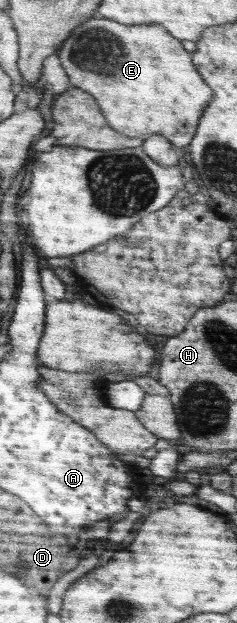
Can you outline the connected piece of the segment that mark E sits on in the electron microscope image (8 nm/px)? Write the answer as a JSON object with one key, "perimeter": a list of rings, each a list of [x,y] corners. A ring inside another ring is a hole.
{"perimeter":[[[93,18],[76,26],[59,48],[58,56],[70,84],[88,92],[97,101],[108,126],[128,136],[145,140],[154,134],[164,136],[173,146],[183,148],[195,136],[201,112],[207,108],[213,90],[199,76],[191,54],[184,50],[181,41],[157,24],[127,26],[115,20]]]}

